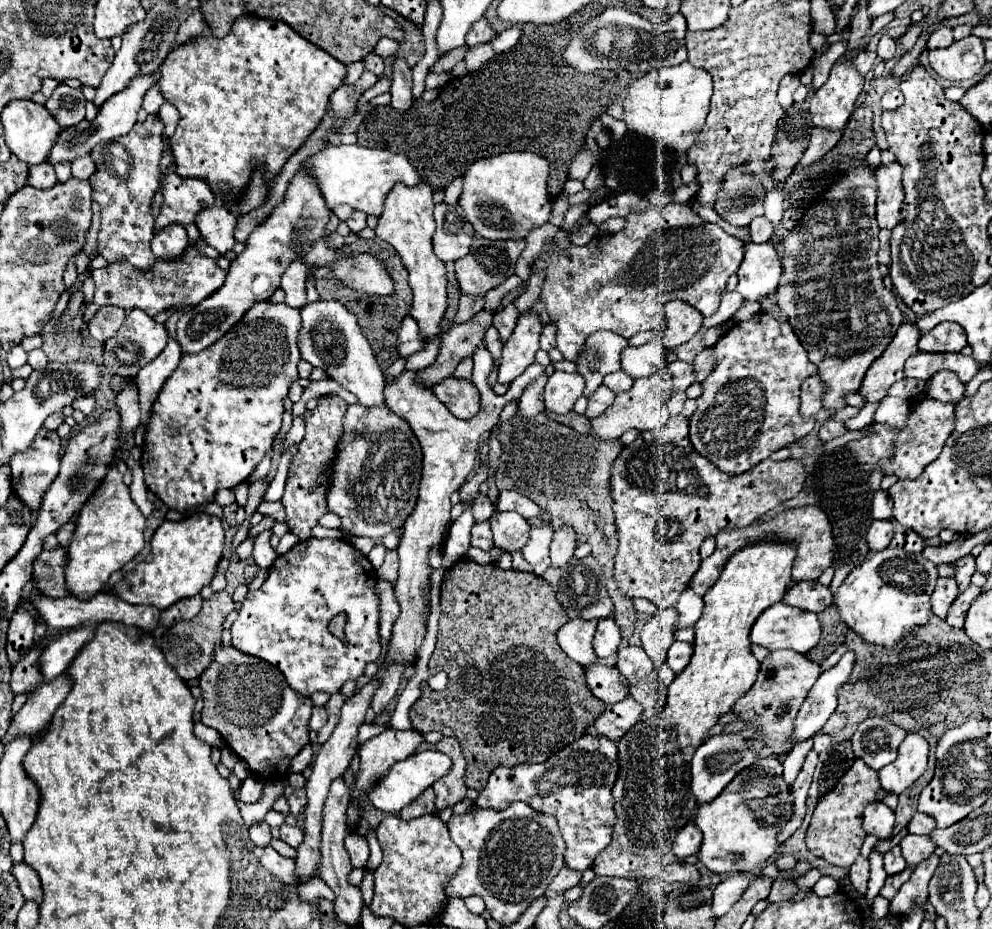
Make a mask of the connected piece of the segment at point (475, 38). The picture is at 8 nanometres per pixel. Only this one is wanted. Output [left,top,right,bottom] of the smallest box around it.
[467,18,495,48]

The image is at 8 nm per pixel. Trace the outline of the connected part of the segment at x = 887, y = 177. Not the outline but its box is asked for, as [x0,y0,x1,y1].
[877,162,903,230]

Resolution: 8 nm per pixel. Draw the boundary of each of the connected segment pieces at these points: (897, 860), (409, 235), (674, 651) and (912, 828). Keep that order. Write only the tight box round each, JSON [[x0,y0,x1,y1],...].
[[883,846,907,874],[375,182,447,338],[667,640,693,674],[907,812,935,834]]

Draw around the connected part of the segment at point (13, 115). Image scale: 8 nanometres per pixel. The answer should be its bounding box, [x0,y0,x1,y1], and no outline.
[1,100,61,164]

